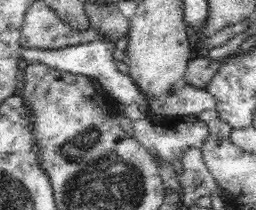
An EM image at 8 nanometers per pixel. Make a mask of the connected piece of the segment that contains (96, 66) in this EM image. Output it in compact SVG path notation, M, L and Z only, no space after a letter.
M100 37L89 43L69 46L62 49L30 49L23 48L21 57L27 64L43 63L56 70L73 72L73 74L83 75L89 79L97 79L102 88L109 93L110 97L114 97L114 101L118 104L133 105L133 103L147 103L147 96L141 92L141 88L137 86L135 80L129 76L129 73L117 70L116 61L114 60L115 44L110 37Z

